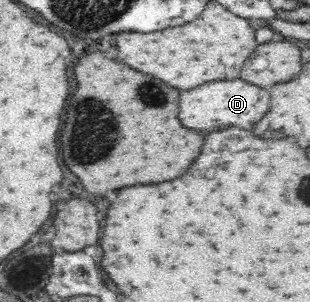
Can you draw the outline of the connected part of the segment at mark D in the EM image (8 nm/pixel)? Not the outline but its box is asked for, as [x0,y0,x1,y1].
[178,79,270,131]

